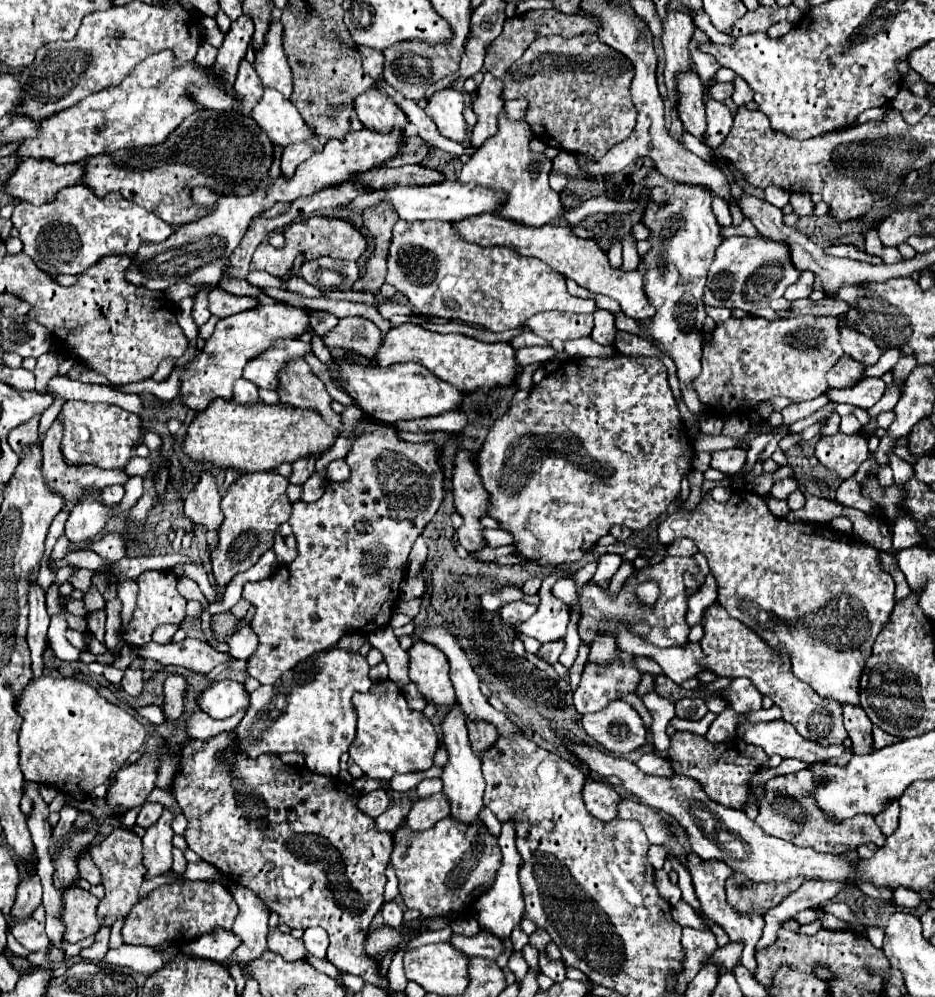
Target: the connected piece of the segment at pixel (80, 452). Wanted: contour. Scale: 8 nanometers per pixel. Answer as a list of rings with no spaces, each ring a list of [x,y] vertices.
[[[66,401],[58,415],[64,427],[62,455],[68,465],[96,465],[100,469],[124,469],[130,461],[136,443],[142,437],[142,421],[136,413],[124,411],[122,407],[108,403],[84,403]]]

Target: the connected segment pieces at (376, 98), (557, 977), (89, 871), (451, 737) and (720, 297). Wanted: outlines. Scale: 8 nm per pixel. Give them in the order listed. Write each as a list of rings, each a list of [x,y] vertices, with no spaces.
[[[376,87],[358,95],[354,103],[356,103],[358,119],[370,131],[390,133],[394,127],[398,127],[404,133],[406,125],[410,123],[406,113],[388,95],[380,93],[380,89]]]
[[[540,953],[540,969],[552,981],[564,981],[566,979],[566,965],[562,961],[550,961],[550,959],[546,959],[544,953]]]
[[[82,855],[78,861],[78,873],[80,877],[84,877],[90,885],[98,885],[100,883],[100,871],[98,867],[92,863],[92,859],[88,855]]]
[[[454,707],[454,711],[450,711],[442,723],[442,731],[444,731],[444,747],[448,749],[448,763],[444,765],[444,773],[442,773],[442,783],[444,783],[444,795],[450,803],[450,817],[464,821],[464,823],[480,823],[480,811],[484,809],[484,775],[480,769],[480,759],[472,753],[470,749],[470,741],[468,741],[468,731],[462,719],[462,711],[458,711],[458,707]]]
[[[728,237],[716,251],[716,259],[708,271],[708,283],[704,293],[704,303],[712,307],[726,307],[726,309],[742,309],[742,311],[758,311],[762,307],[770,307],[772,299],[784,295],[786,287],[798,279],[798,269],[794,269],[790,261],[788,247],[764,237]]]

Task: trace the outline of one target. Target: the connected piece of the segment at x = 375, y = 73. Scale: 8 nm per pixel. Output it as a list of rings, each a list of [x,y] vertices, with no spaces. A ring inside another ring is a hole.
[[[358,47],[360,49],[360,55],[362,55],[362,67],[364,71],[378,83],[382,81],[384,77],[384,55],[374,51],[374,49],[368,49],[368,47]]]

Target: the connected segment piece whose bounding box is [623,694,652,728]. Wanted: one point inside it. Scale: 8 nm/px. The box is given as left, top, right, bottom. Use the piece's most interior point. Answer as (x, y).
(632, 699)

